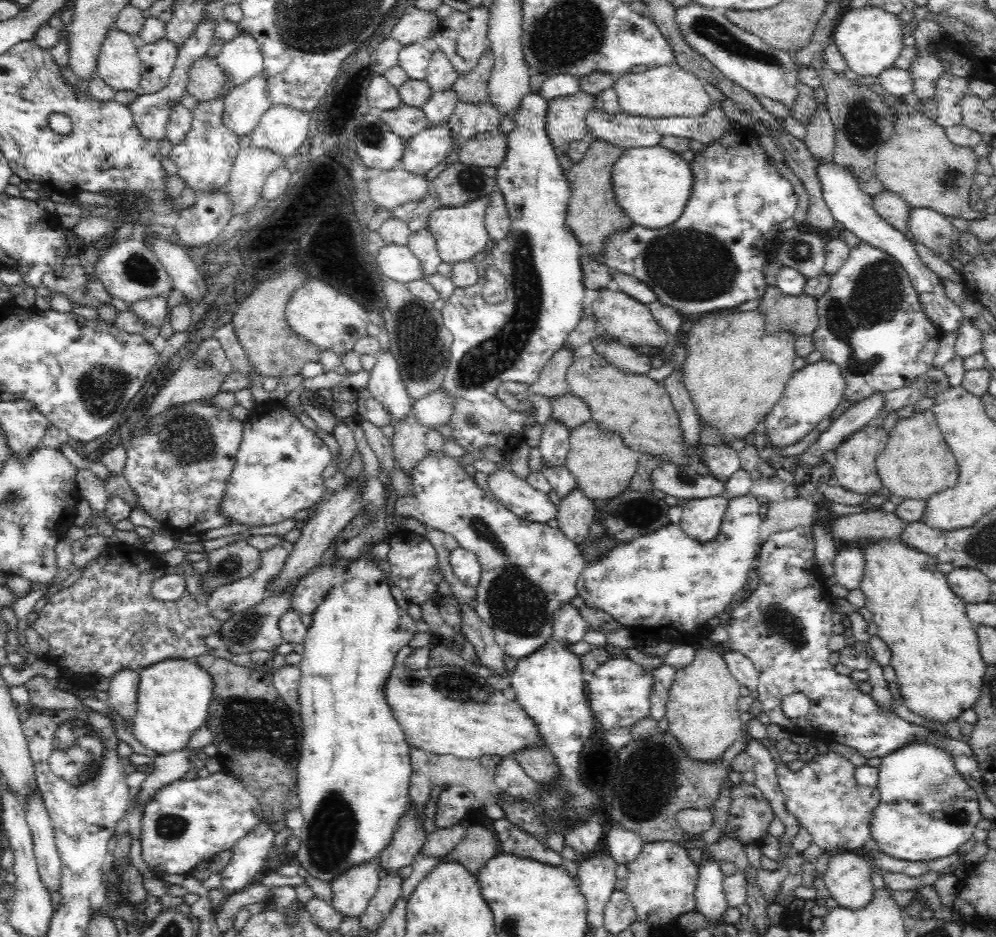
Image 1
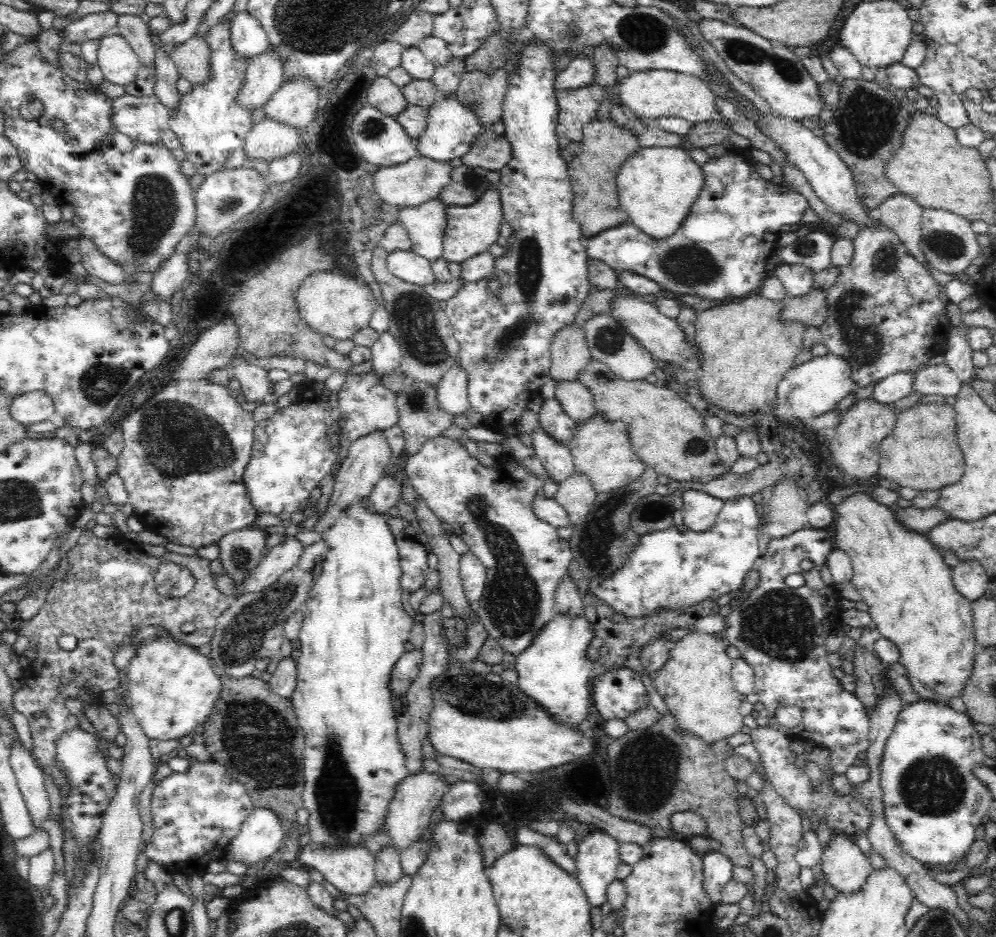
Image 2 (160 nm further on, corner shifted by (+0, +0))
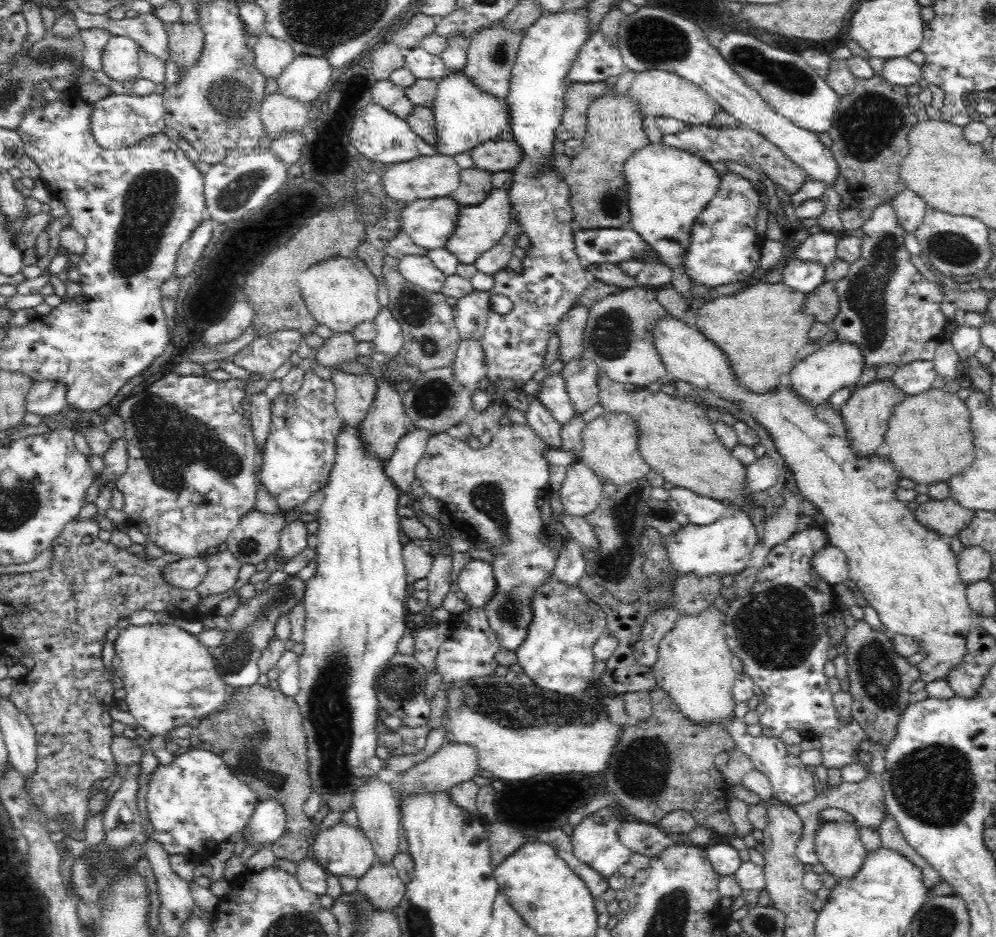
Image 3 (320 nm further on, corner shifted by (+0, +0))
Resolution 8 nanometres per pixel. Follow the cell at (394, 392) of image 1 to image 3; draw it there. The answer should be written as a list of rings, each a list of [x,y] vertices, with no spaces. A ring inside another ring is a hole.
[[[381,306],[378,314],[374,316],[373,323],[377,328],[377,336],[373,340],[376,350],[386,354],[388,358],[396,356],[404,344],[404,337],[400,323],[388,306]]]

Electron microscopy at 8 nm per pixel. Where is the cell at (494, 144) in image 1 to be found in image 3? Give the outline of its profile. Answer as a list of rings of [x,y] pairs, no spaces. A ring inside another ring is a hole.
[[[493,139],[476,146],[469,152],[474,159],[474,166],[490,174],[516,170],[524,160],[524,151],[514,139]]]

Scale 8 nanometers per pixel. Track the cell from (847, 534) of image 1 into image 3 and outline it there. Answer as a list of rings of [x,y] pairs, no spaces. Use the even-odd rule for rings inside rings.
[[[950,496],[943,499],[929,499],[920,503],[915,510],[915,517],[922,526],[950,537],[956,536],[961,530],[970,526],[974,515],[974,510],[960,506]]]

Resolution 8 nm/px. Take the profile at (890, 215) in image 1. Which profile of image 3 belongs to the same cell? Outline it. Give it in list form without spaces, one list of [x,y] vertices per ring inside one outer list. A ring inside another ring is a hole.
[[[909,189],[900,192],[891,202],[901,228],[905,232],[914,233],[923,221],[928,203]]]

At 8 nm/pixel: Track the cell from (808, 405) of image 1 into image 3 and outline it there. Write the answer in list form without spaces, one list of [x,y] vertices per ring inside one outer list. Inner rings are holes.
[[[836,338],[823,346],[819,346],[816,352],[804,360],[797,361],[789,372],[789,384],[795,393],[804,399],[804,402],[816,407],[820,406],[821,403],[828,402],[830,396],[839,388],[857,382],[865,368],[865,360],[861,356],[861,350],[851,342],[841,342]]]

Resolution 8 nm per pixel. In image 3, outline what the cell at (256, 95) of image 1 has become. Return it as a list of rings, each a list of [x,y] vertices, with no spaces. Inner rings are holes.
[[[264,32],[254,45],[256,68],[266,78],[277,78],[296,56],[294,49],[285,40],[274,38]]]

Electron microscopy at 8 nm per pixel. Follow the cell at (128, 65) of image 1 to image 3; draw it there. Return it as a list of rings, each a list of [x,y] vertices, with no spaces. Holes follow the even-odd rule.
[[[112,35],[101,54],[102,70],[116,82],[134,80],[141,71],[139,50],[132,38]]]

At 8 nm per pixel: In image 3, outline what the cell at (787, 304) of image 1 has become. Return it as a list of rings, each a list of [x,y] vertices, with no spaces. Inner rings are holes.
[[[822,282],[807,293],[803,311],[818,322],[828,323],[839,313],[839,296],[835,292],[836,282]]]

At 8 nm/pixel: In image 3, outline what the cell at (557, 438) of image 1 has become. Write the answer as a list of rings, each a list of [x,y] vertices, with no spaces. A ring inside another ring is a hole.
[[[561,372],[548,373],[541,382],[537,397],[559,424],[566,424],[576,414]]]

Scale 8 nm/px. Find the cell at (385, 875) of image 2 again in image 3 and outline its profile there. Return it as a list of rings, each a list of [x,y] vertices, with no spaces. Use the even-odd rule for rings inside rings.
[[[368,778],[366,785],[356,788],[352,794],[352,807],[357,813],[359,828],[371,840],[378,860],[390,862],[396,856],[400,831],[400,808],[397,795],[385,781]]]

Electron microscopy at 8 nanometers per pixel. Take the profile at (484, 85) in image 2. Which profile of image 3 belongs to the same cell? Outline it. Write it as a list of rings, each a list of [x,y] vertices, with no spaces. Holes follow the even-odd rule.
[[[505,19],[486,24],[486,28],[478,28],[472,32],[463,72],[467,74],[475,86],[496,98],[507,98],[510,86],[511,70],[514,68],[520,43],[527,29],[510,30],[505,26]]]

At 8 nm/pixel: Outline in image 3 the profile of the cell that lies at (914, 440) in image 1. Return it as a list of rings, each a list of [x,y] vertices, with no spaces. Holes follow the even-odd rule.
[[[930,387],[924,392],[906,395],[889,419],[885,434],[885,442],[890,446],[887,460],[892,462],[901,478],[909,478],[918,484],[948,481],[960,470],[970,467],[975,459],[969,412],[957,392],[944,388]]]

